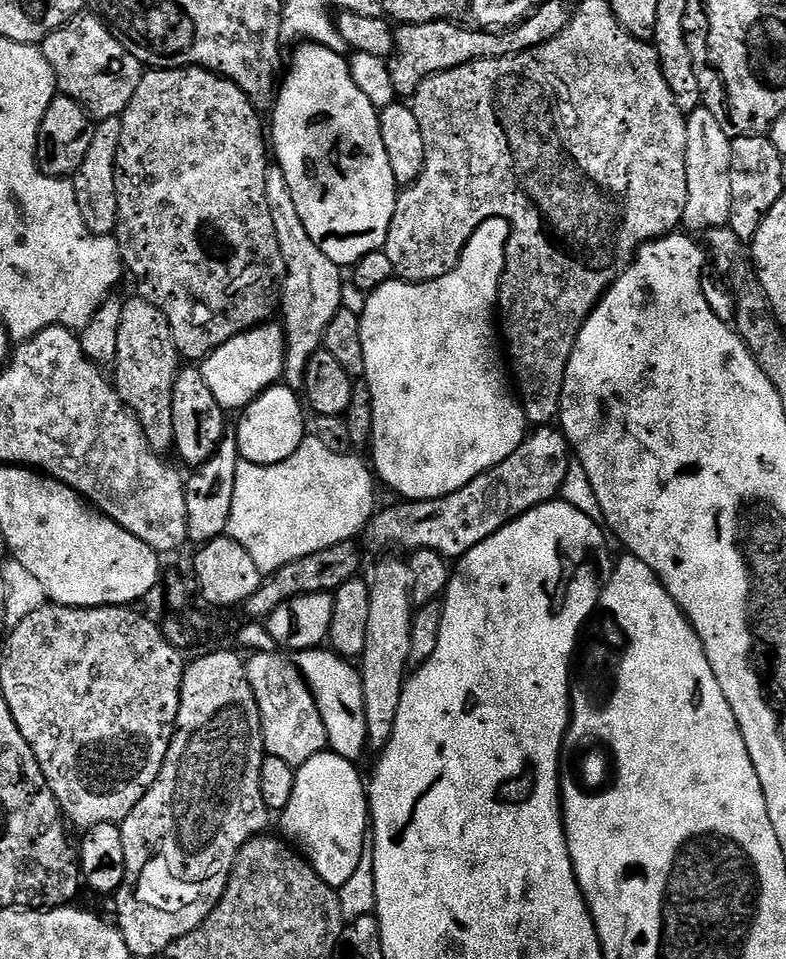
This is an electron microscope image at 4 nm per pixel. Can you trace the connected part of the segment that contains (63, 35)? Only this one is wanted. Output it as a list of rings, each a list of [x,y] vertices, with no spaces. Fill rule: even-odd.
[[[78,15],[57,32],[51,32],[44,40],[42,51],[56,75],[57,89],[63,95],[74,98],[74,102],[81,104],[93,121],[99,122],[124,115],[126,106],[130,106],[130,98],[134,98],[134,90],[138,90],[138,82],[142,82],[146,68],[138,62],[138,58],[134,58],[134,54],[130,54],[130,50],[126,50],[126,46],[122,46],[122,42],[118,42],[111,28],[99,15],[88,15]]]

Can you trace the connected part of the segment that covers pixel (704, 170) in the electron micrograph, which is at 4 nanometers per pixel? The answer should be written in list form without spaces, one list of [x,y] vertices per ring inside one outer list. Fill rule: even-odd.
[[[703,106],[687,113],[686,126],[686,182],[688,197],[684,211],[683,227],[689,233],[707,234],[713,228],[727,225],[732,209],[730,198],[730,162],[732,161],[733,137],[722,130],[722,122]]]

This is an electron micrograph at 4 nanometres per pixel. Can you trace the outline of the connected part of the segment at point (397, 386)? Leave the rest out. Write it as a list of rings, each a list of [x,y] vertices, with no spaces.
[[[495,216],[482,222],[480,229],[468,239],[458,266],[454,270],[450,270],[450,274],[442,274],[442,278],[433,280],[423,280],[421,284],[409,284],[406,280],[393,278],[382,286],[378,286],[378,290],[367,293],[368,301],[366,310],[360,316],[360,325],[362,326],[362,354],[366,358],[366,370],[362,380],[370,390],[374,410],[370,464],[379,483],[383,487],[385,484],[386,487],[393,488],[400,495],[397,497],[404,500],[433,500],[462,490],[462,486],[466,486],[474,478],[478,478],[478,474],[488,472],[506,458],[510,458],[510,454],[514,454],[514,450],[518,450],[518,446],[530,431],[530,425],[524,413],[524,405],[520,403],[517,393],[514,391],[514,384],[510,379],[509,369],[506,367],[506,356],[502,351],[501,341],[498,339],[497,325],[496,328],[492,325],[498,320],[500,280],[504,276],[504,263],[508,257],[508,240],[511,237],[511,222]]]

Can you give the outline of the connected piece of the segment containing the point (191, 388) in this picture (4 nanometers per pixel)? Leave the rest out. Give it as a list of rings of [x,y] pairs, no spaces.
[[[196,366],[181,367],[174,382],[174,452],[189,464],[189,469],[201,468],[218,450],[226,435],[224,416],[226,409],[214,398],[203,371]]]

